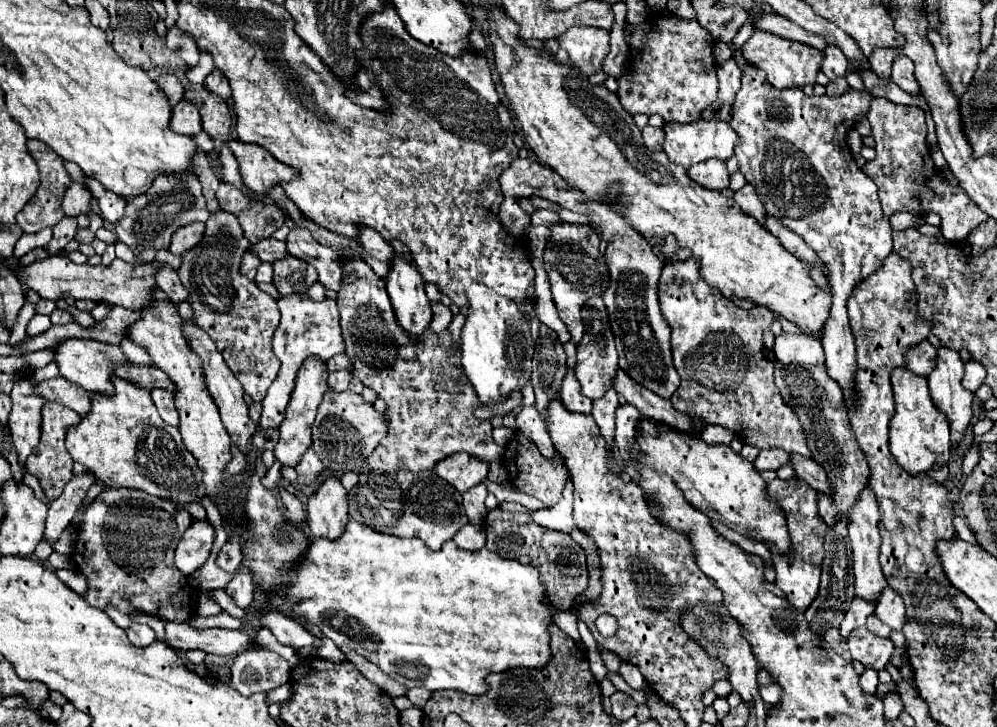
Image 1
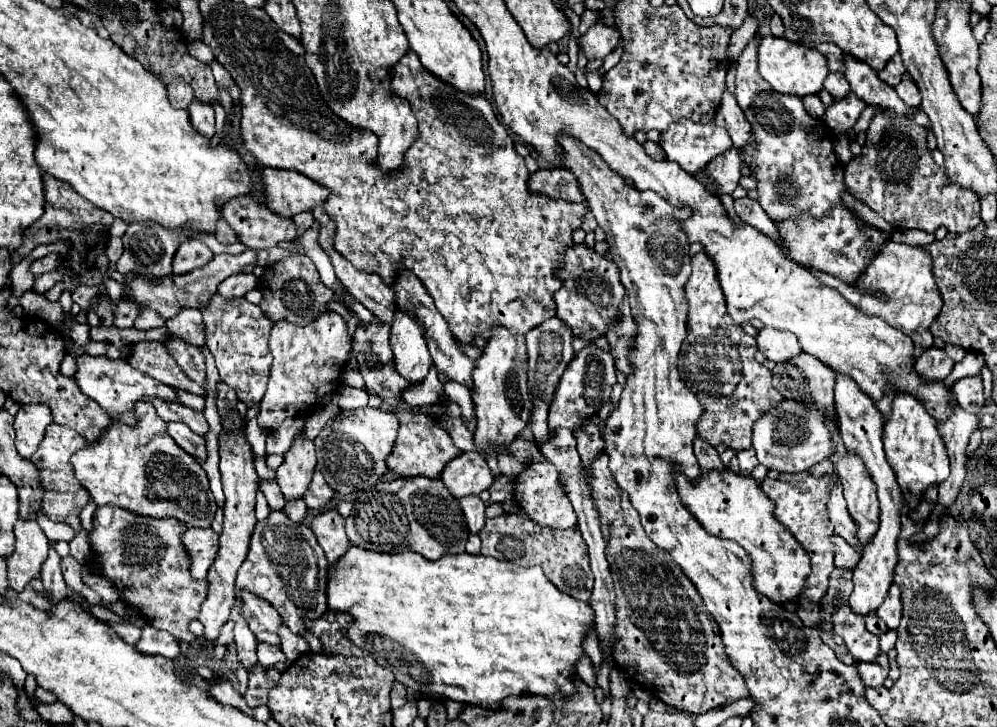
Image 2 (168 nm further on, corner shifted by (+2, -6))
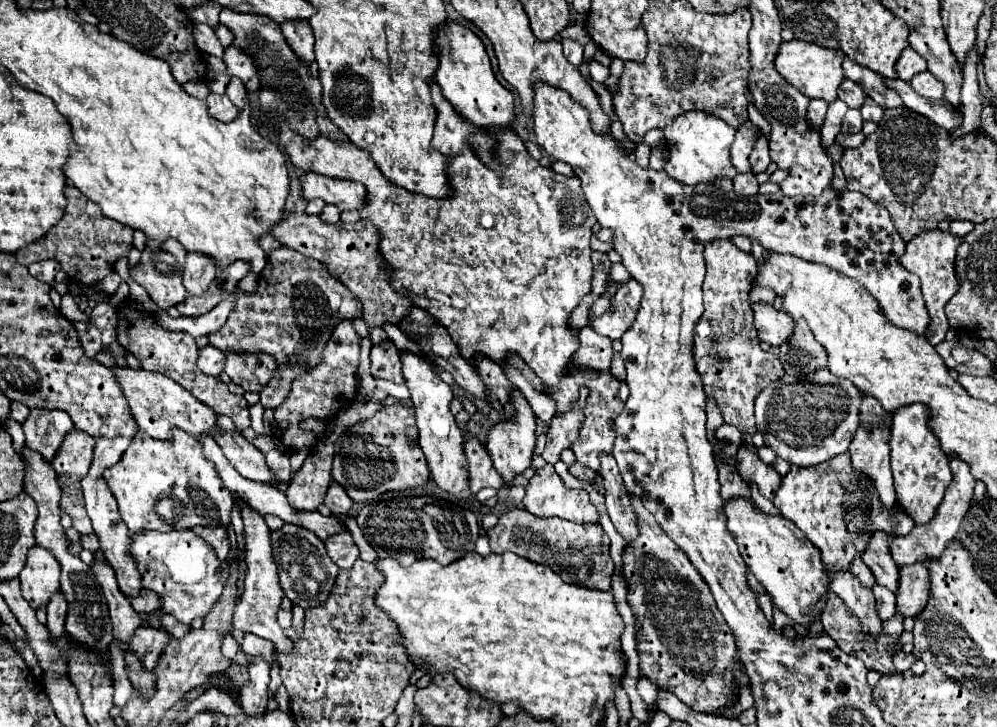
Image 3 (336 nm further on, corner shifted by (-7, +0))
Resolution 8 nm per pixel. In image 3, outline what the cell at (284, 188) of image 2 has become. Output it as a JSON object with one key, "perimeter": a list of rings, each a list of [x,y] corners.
{"perimeter":[[[312,171],[300,177],[300,185],[302,185],[302,197],[306,201],[318,197],[324,203],[336,205],[340,211],[360,209],[366,195],[366,189],[362,187],[362,183],[332,179],[332,177],[312,173]]]}

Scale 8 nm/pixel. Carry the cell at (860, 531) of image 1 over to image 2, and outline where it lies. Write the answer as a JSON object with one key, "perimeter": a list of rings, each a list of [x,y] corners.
{"perimeter":[[[849,453],[845,461],[837,461],[835,469],[839,471],[843,493],[847,499],[847,507],[851,517],[857,523],[857,537],[861,545],[867,545],[877,533],[879,527],[879,501],[877,501],[877,487],[869,473],[865,473],[865,465]]]}

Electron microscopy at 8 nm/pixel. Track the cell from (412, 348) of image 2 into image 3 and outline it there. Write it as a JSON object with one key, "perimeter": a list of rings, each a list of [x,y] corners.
{"perimeter":[[[408,349],[400,351],[400,361],[402,361],[402,375],[406,379],[406,385],[410,389],[414,407],[416,407],[416,427],[418,427],[418,445],[422,447],[430,473],[434,477],[434,481],[438,483],[438,487],[442,487],[444,491],[452,493],[458,499],[470,499],[470,489],[466,483],[466,459],[464,459],[464,451],[462,451],[462,443],[464,443],[464,435],[460,431],[460,427],[454,421],[454,415],[448,409],[448,403],[452,401],[452,389],[450,385],[446,385],[440,375],[438,375],[438,367],[430,361],[428,355],[420,355],[420,353],[412,353]]]}

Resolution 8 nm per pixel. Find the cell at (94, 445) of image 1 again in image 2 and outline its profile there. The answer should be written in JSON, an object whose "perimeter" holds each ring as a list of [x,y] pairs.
{"perimeter":[[[139,401],[135,409],[139,417],[137,427],[127,427],[119,421],[115,421],[99,441],[85,445],[85,449],[77,451],[71,457],[71,463],[75,467],[75,477],[85,487],[85,491],[91,495],[91,499],[101,505],[115,505],[121,509],[129,509],[143,517],[173,517],[189,527],[211,527],[217,505],[213,499],[213,493],[209,489],[207,475],[203,467],[193,461],[189,453],[185,453],[167,433],[167,423],[157,417],[151,403]]]}

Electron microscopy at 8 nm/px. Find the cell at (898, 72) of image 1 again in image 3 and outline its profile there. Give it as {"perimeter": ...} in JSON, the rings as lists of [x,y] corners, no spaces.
{"perimeter":[[[928,71],[914,75],[910,85],[920,97],[926,97],[926,99],[940,99],[942,97],[942,83],[938,83],[938,79],[934,79],[934,75],[930,75]]]}

